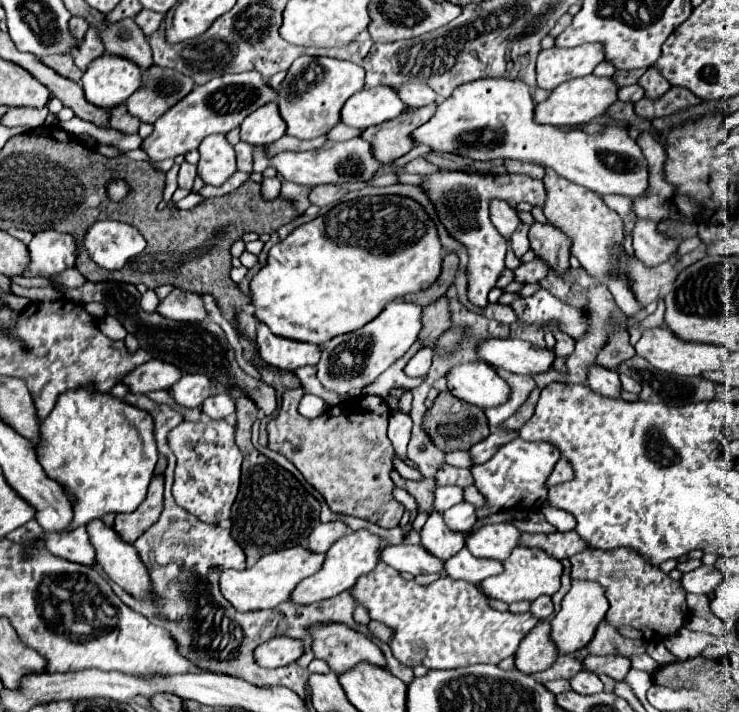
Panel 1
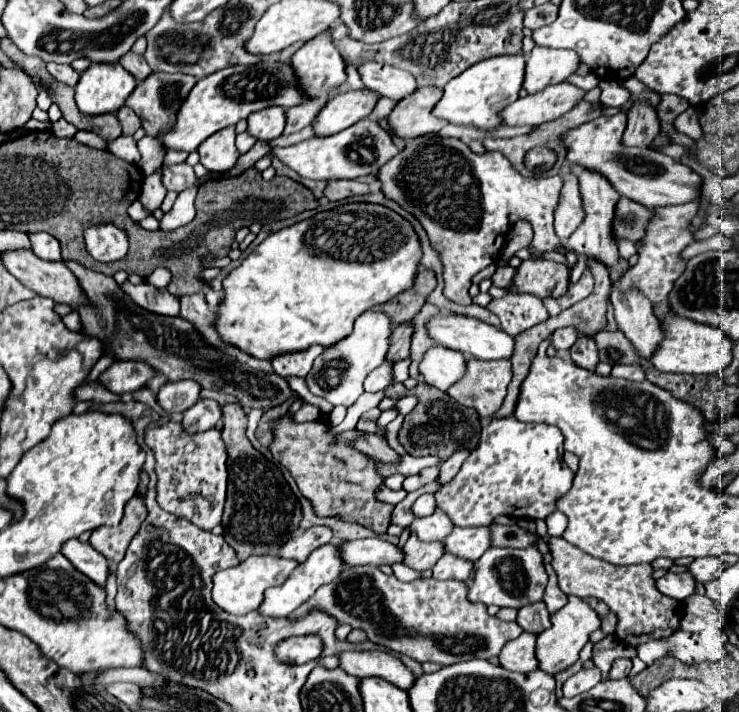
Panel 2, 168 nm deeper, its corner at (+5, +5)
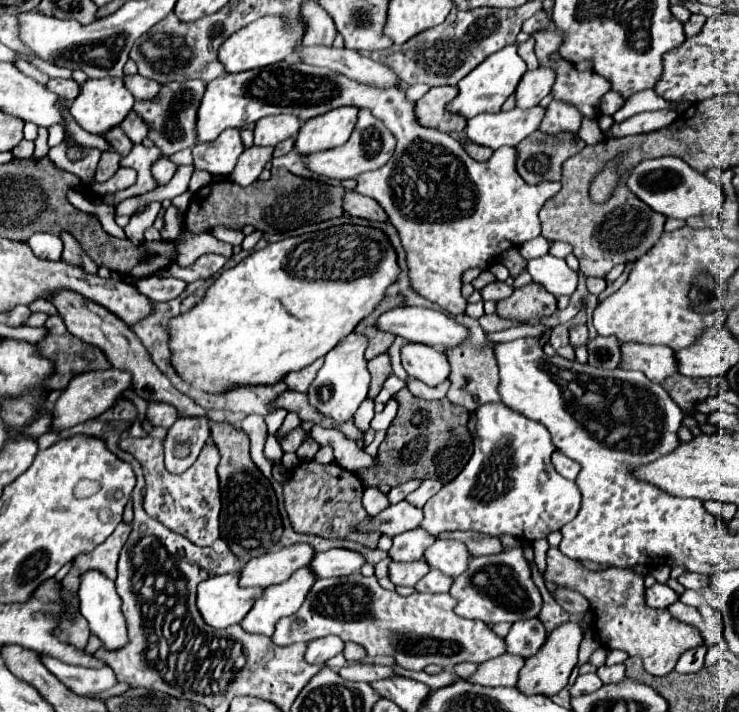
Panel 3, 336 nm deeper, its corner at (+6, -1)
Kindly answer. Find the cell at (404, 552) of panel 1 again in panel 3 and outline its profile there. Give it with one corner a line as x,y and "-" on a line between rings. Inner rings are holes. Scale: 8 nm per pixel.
334,548
328,552
318,552
310,560
308,568
316,578
332,578
332,576
348,576
356,570
360,570
364,564
362,554
352,550

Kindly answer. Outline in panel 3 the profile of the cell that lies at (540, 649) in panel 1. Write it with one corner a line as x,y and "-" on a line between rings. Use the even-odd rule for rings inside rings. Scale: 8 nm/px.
502,654
490,662
478,666
478,670
468,678
472,684
480,686
514,686
518,680
518,672
524,666
522,658
514,658
510,654

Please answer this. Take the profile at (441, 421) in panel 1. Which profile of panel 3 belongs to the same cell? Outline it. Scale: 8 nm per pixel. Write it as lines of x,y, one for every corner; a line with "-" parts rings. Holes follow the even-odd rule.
402,388
396,394
396,398
400,402
400,408
386,432
384,442
378,448
374,466
356,472
362,484
368,488
378,484
398,486
412,478
416,480
432,478
444,484
454,480
472,456
472,436
466,428
468,410
452,404
448,398
434,402
416,398
414,394
410,394
408,388

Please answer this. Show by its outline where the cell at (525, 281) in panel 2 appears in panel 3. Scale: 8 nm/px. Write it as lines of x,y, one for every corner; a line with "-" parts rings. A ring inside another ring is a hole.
528,284
514,290
506,300
498,302
498,316
514,322
536,322
556,312
556,298
540,284

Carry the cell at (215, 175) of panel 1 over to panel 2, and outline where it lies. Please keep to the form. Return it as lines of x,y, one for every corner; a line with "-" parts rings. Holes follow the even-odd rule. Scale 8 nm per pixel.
229,126
211,134
207,140
201,142
197,152
201,156
201,164
211,174
229,172
239,158
239,152
235,148
235,126

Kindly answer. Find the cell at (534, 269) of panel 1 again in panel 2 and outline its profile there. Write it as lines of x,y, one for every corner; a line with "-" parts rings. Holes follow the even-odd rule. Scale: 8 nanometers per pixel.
509,264
497,268
497,272
493,274
493,286
499,286
499,288
511,288
511,286
513,286
515,272
517,272
517,268
513,268
513,266
509,266

